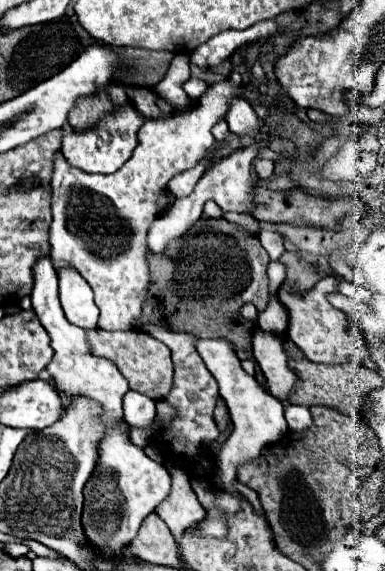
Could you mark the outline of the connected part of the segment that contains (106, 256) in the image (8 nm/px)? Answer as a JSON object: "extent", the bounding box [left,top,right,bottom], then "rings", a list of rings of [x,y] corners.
{"extent":[49,72,239,328],"rings":[[[231,72],[227,80],[211,86],[187,112],[177,112],[161,120],[147,120],[139,130],[139,144],[133,156],[109,176],[83,172],[71,166],[61,152],[55,154],[51,178],[53,222],[49,228],[51,256],[57,270],[71,264],[89,282],[95,292],[95,304],[101,310],[99,328],[135,328],[149,286],[145,254],[149,224],[159,216],[155,200],[167,192],[171,176],[193,168],[205,152],[215,146],[211,126],[227,114],[229,100],[237,94],[235,88],[239,84],[239,72]]]}

